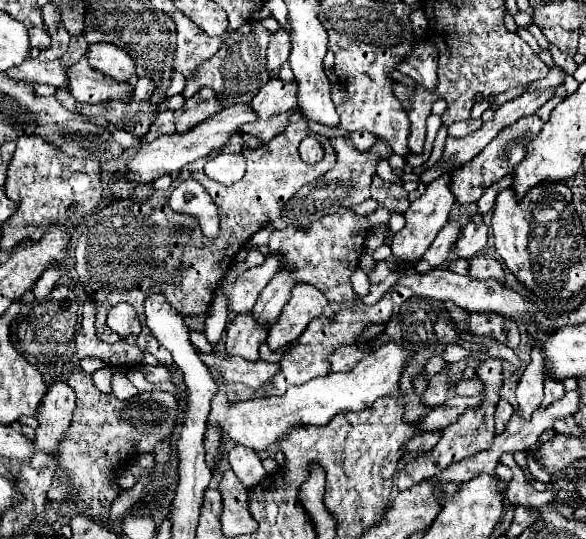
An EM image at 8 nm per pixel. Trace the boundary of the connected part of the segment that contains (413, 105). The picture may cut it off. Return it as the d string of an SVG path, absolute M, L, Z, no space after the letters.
M396 83L396 95L406 103L410 117L410 151L414 155L422 153L426 139L426 119L430 117L434 105L434 93L424 87L416 87L416 91L408 91L402 83Z

